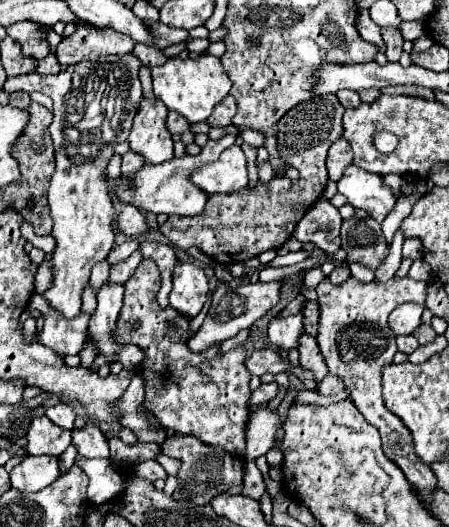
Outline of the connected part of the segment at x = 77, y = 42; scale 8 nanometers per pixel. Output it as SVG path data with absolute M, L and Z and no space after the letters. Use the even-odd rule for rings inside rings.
M81 24L71 36L63 36L55 54L59 58L59 64L71 66L81 62L83 58L97 60L97 56L105 54L125 54L131 52L133 46L135 42L117 30L93 28L89 24Z

